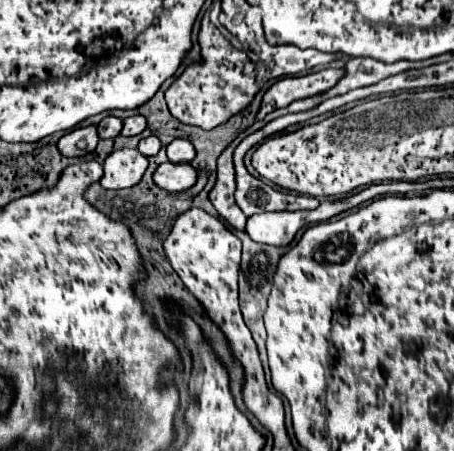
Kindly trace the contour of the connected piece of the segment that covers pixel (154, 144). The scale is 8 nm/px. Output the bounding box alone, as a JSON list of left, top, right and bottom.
[139,136,161,156]

